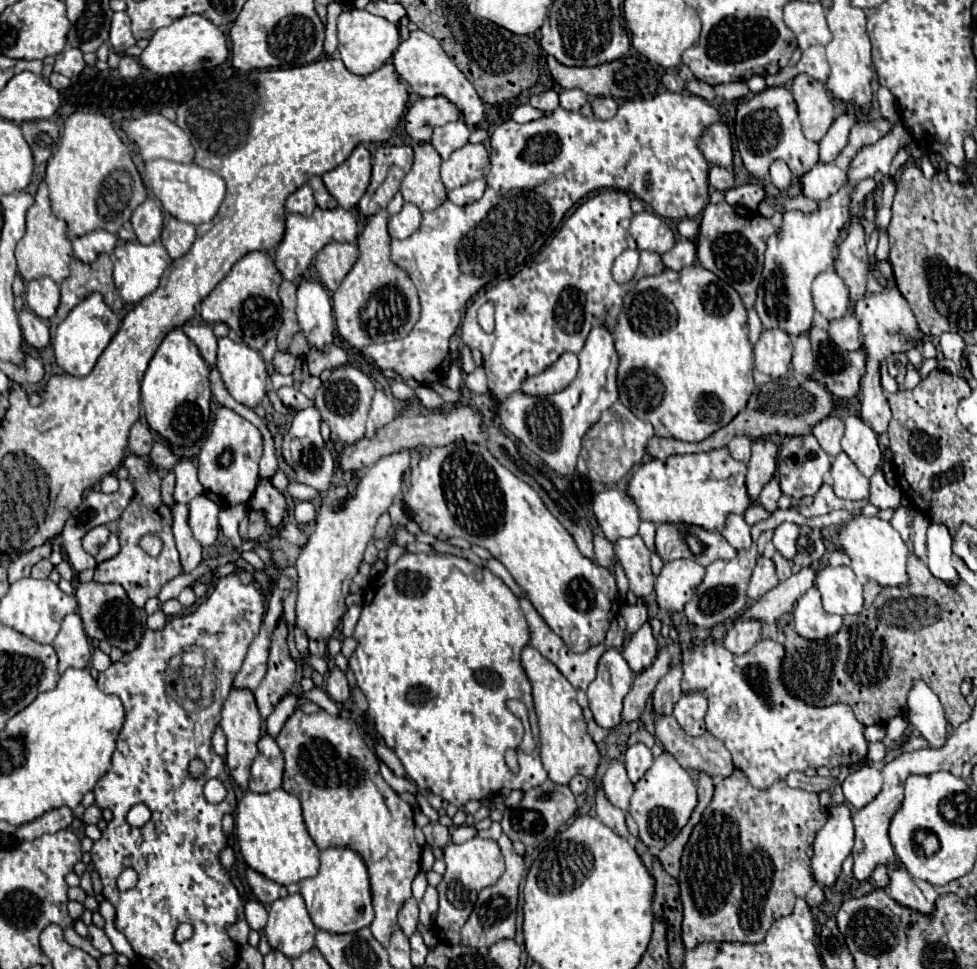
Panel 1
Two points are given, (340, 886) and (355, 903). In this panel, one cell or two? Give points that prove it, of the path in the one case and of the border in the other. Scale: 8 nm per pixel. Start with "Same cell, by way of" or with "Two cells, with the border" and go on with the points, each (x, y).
Same cell, by way of (350, 893)

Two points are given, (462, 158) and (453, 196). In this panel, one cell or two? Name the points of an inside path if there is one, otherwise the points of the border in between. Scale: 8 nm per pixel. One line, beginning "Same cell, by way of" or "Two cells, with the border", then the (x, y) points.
Two cells, with the border (447, 191), (455, 190), (460, 186), (464, 186), (464, 184), (467, 184), (468, 182), (473, 182), (474, 180), (479, 180), (480, 178), (486, 178)

